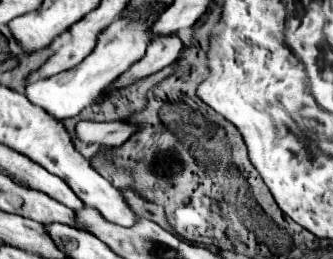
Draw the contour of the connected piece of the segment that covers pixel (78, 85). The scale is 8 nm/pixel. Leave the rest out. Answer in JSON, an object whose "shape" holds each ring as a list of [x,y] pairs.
{"shape":[[[152,19],[146,21],[146,25],[138,25],[138,29],[122,29],[122,25],[118,25],[114,21],[110,27],[106,27],[98,35],[98,43],[96,43],[94,51],[80,65],[76,65],[74,69],[70,69],[66,73],[58,73],[50,79],[30,81],[26,87],[26,99],[32,105],[42,107],[56,121],[76,117],[84,107],[90,105],[90,101],[94,101],[94,97],[98,97],[98,93],[110,81],[114,81],[114,77],[118,73],[124,73],[126,67],[130,67],[134,61],[144,57],[148,41],[152,39],[150,25],[152,25]]]}

